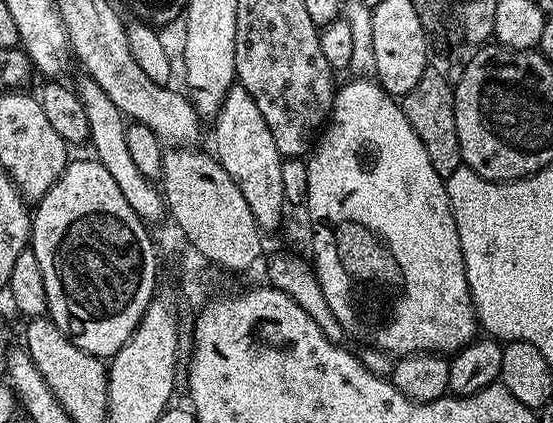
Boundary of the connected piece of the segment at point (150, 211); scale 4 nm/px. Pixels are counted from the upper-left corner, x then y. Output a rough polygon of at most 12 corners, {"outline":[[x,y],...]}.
{"outline":[[80,77],[89,144],[143,223],[165,216],[160,185],[125,142],[128,121],[109,94]]}

